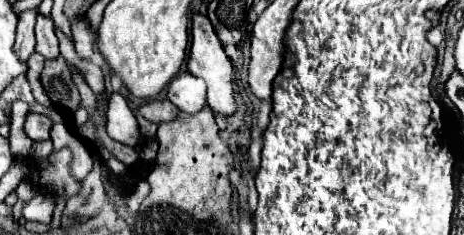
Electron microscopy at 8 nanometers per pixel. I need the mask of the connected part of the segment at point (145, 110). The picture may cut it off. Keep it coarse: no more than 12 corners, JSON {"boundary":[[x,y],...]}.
{"boundary":[[147,101],[139,115],[151,123],[173,121],[179,109],[169,101]]}

